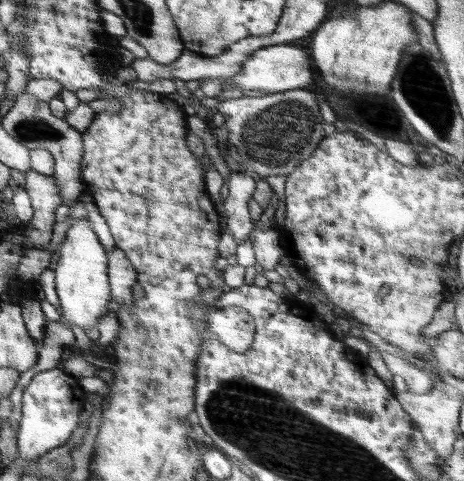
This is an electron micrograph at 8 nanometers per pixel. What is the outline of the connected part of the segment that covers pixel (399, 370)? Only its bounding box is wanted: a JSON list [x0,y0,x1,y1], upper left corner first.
[380,352,432,395]

